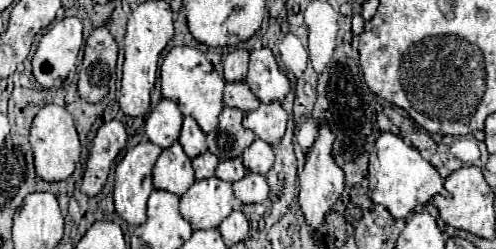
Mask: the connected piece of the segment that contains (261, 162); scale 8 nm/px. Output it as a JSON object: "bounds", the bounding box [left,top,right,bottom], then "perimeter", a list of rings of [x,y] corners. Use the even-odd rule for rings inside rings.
{"bounds":[243,139,275,175],"perimeter":[[[255,139],[251,147],[247,147],[243,151],[243,165],[247,171],[251,173],[259,173],[259,175],[265,175],[273,161],[275,161],[275,155],[273,155],[273,147],[261,139]]]}

